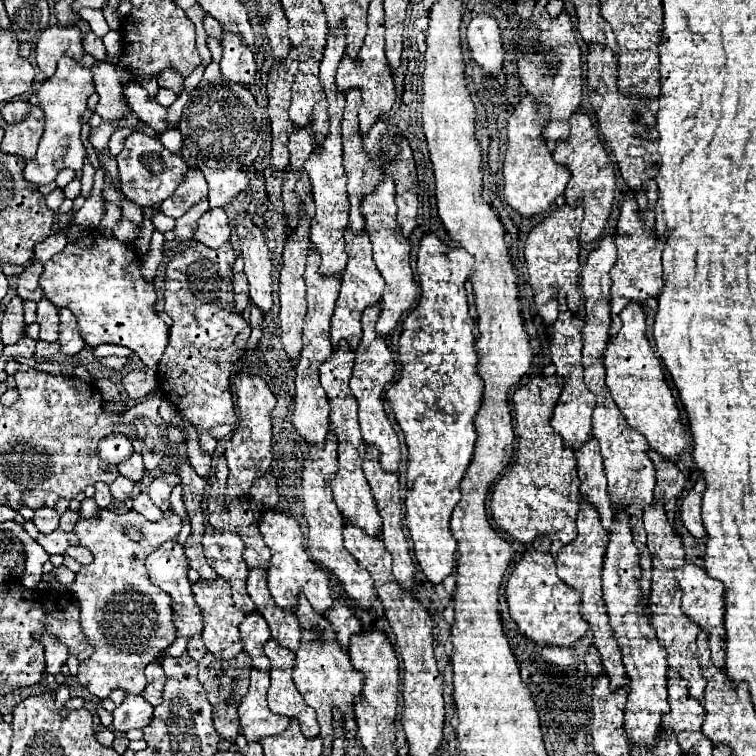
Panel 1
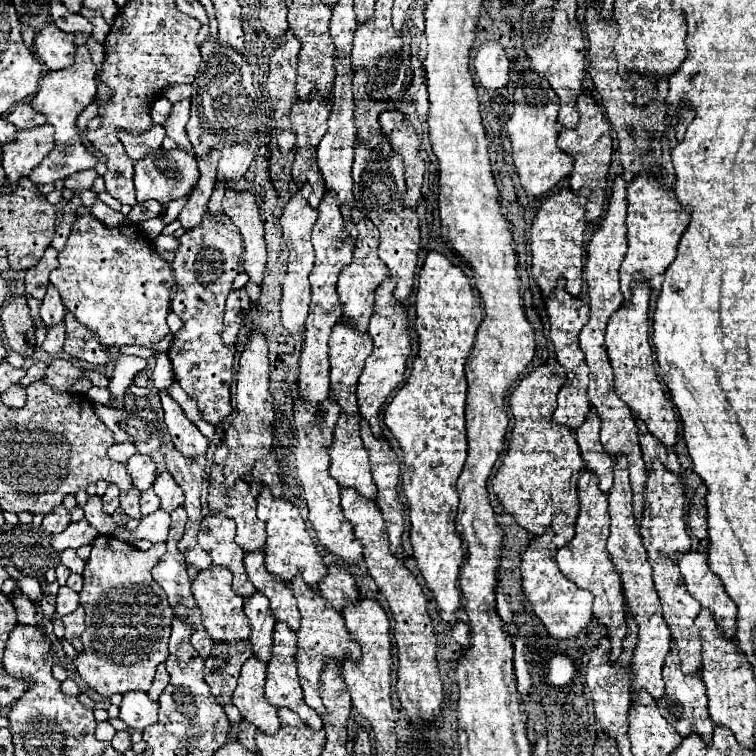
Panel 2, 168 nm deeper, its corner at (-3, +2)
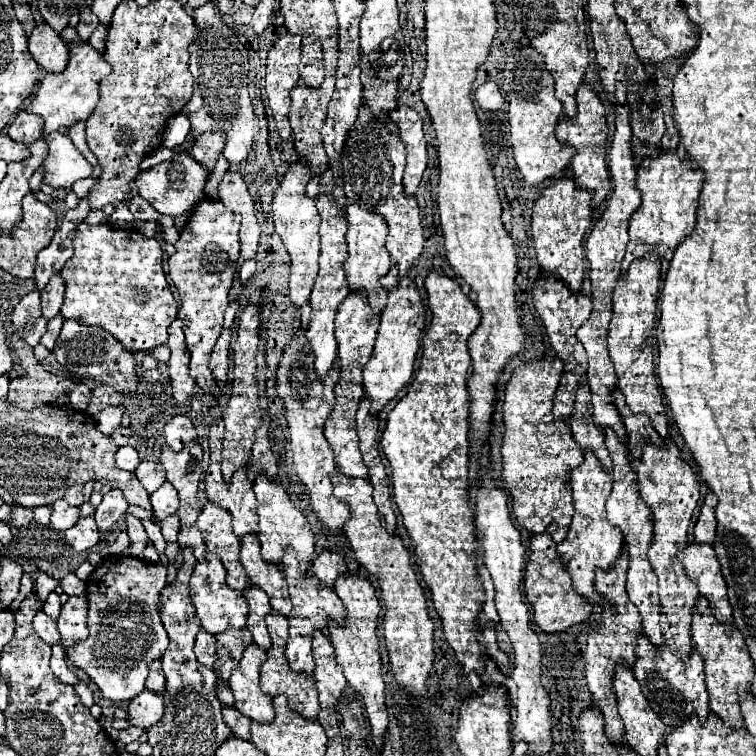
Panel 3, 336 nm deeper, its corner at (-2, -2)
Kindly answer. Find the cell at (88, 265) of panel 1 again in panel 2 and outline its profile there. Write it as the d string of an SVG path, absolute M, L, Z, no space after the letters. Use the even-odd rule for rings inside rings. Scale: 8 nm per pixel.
M92 215L78 217L66 249L58 255L58 267L50 273L50 283L58 289L66 309L96 333L104 347L148 347L170 333L166 315L170 311L174 271L168 261L152 251L148 239L132 223L108 229Z

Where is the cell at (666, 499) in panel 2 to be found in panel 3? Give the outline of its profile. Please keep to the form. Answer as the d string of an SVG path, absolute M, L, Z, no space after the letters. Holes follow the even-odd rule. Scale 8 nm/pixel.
M669 439L663 441L663 445L645 445L641 463L637 465L639 475L639 491L641 497L651 505L653 521L655 521L655 535L653 543L649 547L649 561L653 565L653 571L659 577L659 597L661 597L661 631L664 634L664 643L675 645L679 653L685 657L691 653L691 609L697 599L697 587L695 583L685 575L683 563L677 559L677 553L687 545L687 529L693 517L693 511L699 501L699 481L691 469L689 463L681 459L681 453L677 445Z

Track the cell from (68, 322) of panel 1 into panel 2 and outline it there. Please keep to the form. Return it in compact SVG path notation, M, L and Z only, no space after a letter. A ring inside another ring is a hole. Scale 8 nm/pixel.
M66 313L66 341L64 341L64 351L74 357L74 359L84 359L92 365L104 365L110 361L106 347L100 345L96 335L82 327L78 319L72 313Z

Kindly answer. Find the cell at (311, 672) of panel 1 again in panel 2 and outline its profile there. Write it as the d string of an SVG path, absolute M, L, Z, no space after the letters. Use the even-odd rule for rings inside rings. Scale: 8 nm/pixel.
M296 575L296 579L292 579L292 591L294 597L298 601L298 609L302 615L302 625L298 635L298 653L296 653L296 665L298 665L298 677L300 677L300 685L304 689L304 701L308 707L312 707L318 715L324 715L324 703L320 697L320 673L326 667L326 659L332 659L336 663L342 663L346 659L352 659L356 663L356 659L360 659L362 651L360 647L356 647L356 641L352 641L352 637L348 635L348 629L344 627L344 619L340 613L336 613L322 597L318 591L312 591L304 579L300 579L300 575Z

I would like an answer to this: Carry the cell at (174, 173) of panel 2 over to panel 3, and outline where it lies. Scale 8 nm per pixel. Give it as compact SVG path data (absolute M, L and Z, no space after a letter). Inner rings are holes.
M181 153L181 157L177 159L169 159L163 161L161 165L139 173L137 175L137 187L139 187L139 195L149 201L149 205L169 217L179 217L183 213L187 213L187 209L191 209L191 203L197 203L199 197L203 197L203 185L207 179L207 167L203 167L199 161L195 161L189 153Z

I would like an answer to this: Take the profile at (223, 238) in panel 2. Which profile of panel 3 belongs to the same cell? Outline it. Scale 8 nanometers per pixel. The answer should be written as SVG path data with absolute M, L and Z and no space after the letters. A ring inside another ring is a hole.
M201 199L195 207L193 207L193 215L187 217L187 225L181 229L181 237L175 243L177 253L173 257L169 257L169 279L173 281L179 299L181 299L181 307L179 307L179 319L183 319L183 331L187 337L187 349L191 353L191 377L195 379L195 383L203 389L203 391L213 391L215 397L219 397L219 387L215 385L213 373L209 369L209 355L211 349L215 345L215 341L221 335L223 329L223 313L227 309L227 295L229 289L233 285L233 277L235 277L235 263L233 259L239 259L239 215L235 215L233 211L229 211L221 201L217 199Z

